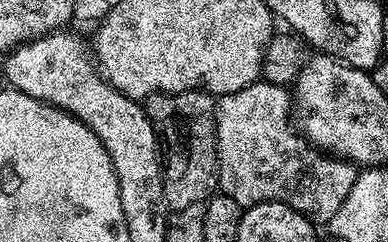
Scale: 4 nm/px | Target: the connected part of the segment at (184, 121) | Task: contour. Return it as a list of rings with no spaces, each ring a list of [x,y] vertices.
[[[187,90],[173,94],[151,94],[143,99],[142,105],[162,151],[160,171],[169,211],[207,202],[218,190],[216,98],[205,90]]]

